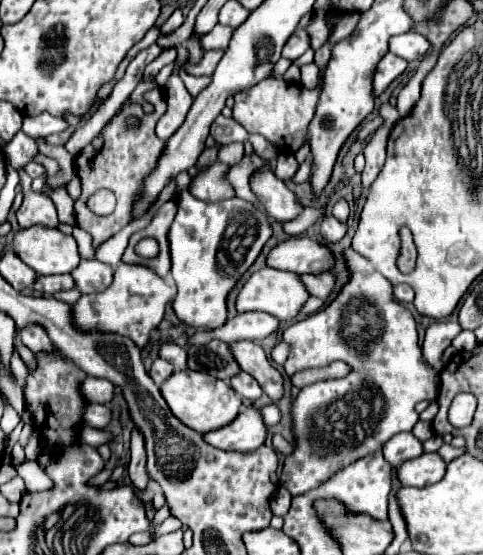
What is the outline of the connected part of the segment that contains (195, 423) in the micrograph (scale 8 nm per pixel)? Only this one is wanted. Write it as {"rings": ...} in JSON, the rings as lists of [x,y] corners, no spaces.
{"rings":[[[176,370],[172,372],[172,378],[168,378],[168,382],[160,386],[160,392],[168,408],[172,408],[172,414],[196,432],[210,432],[220,426],[226,426],[236,418],[242,406],[240,396],[224,380],[216,380],[204,372]]]}

